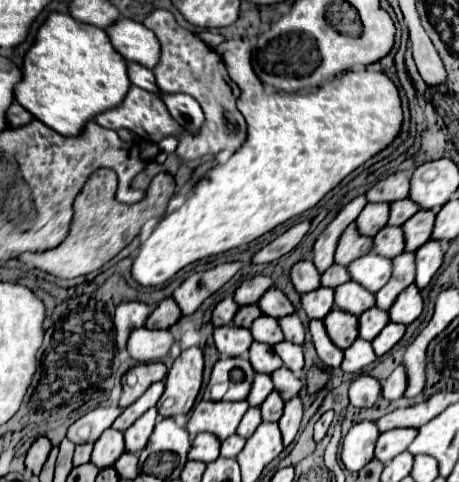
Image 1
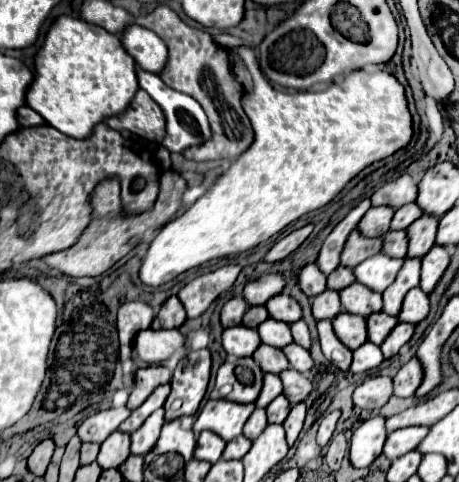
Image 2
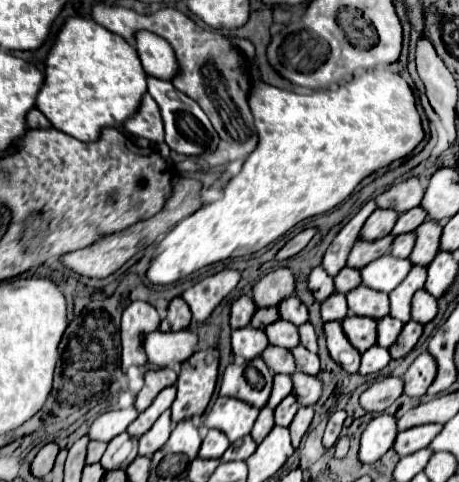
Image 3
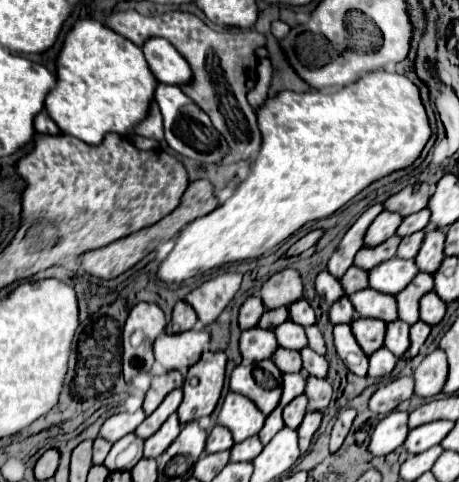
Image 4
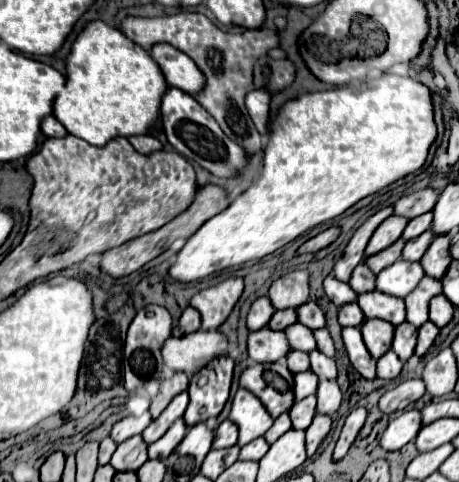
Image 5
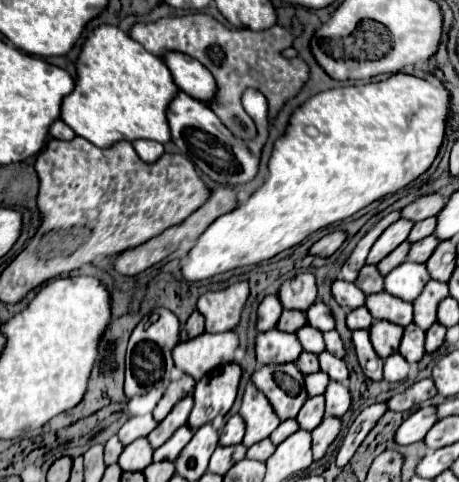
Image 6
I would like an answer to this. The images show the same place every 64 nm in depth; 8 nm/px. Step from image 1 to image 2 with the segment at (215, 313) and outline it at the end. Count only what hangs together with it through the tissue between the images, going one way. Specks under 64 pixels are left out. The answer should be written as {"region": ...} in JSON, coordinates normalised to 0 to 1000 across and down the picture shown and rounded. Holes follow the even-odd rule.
{"region":[[[523,614],[501,618],[501,622],[484,635],[484,643],[479,643],[479,672],[484,672],[488,680],[523,672],[527,651],[536,647],[536,639],[540,639],[540,635],[536,635],[536,627],[532,627]]]}

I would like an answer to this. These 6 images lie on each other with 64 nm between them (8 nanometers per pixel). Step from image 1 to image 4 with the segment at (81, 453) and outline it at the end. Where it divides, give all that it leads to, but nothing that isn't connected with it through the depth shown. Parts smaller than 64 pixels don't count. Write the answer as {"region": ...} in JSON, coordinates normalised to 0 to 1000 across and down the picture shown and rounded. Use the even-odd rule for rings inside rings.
{"region":[[[209,909],[209,913],[205,913],[205,929],[200,929],[205,963],[222,963],[222,959],[227,959],[227,950],[231,950],[240,925],[244,925],[244,921],[231,917],[231,913],[222,913],[222,909]]]}

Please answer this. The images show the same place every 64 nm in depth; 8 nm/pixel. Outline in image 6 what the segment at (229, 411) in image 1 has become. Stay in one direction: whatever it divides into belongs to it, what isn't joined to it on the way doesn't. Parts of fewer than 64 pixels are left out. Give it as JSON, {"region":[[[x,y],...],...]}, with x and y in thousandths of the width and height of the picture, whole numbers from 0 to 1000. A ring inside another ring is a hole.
{"region":[[[540,797],[532,805],[519,859],[536,880],[536,896],[532,896],[532,913],[527,913],[532,925],[549,925],[558,917],[584,909],[588,896],[610,880],[610,871],[597,859],[580,822],[566,809],[558,809],[549,797]]]}

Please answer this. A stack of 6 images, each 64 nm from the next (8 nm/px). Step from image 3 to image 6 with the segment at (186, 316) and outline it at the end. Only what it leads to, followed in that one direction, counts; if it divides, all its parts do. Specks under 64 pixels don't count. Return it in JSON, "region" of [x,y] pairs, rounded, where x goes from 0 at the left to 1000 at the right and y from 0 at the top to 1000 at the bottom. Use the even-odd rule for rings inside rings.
{"region":[[[423,643],[423,647],[410,656],[410,664],[405,664],[405,672],[401,672],[397,689],[392,689],[392,705],[423,701],[423,697],[431,697],[431,693],[440,693],[440,689],[444,689],[444,656],[440,656],[431,643]]]}

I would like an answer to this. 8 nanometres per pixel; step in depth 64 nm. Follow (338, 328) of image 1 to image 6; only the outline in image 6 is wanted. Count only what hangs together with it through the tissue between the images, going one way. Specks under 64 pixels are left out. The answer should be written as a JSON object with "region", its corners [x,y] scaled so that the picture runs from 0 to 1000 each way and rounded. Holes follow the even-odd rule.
{"region":[[[815,664],[810,680],[802,680],[810,722],[824,730],[828,743],[841,743],[858,730],[867,730],[867,714],[876,701],[876,676],[854,672],[854,668],[832,668]]]}

